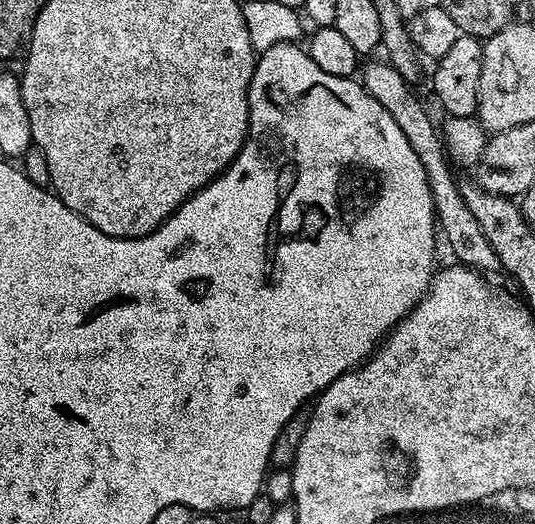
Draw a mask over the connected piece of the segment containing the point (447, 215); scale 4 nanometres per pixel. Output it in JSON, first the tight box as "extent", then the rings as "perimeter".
{"extent":[362,61,501,272],"perimeter":[[[387,61],[372,62],[368,67],[365,65],[364,78],[362,85],[366,92],[386,112],[390,112],[390,117],[394,119],[394,124],[402,128],[406,140],[410,140],[410,148],[418,155],[418,160],[422,163],[422,168],[426,168],[426,176],[430,184],[432,199],[436,205],[436,220],[438,223],[439,233],[448,241],[448,246],[452,249],[452,254],[457,263],[462,266],[469,266],[472,270],[489,272],[488,270],[501,269],[498,256],[494,248],[490,248],[490,240],[486,240],[486,232],[478,225],[478,219],[470,212],[470,207],[466,205],[466,200],[462,200],[462,192],[456,178],[452,175],[450,159],[444,148],[441,131],[432,123],[432,118],[428,115],[426,107],[420,103],[420,98],[415,94],[413,83],[407,82],[401,74],[392,67]]]}

